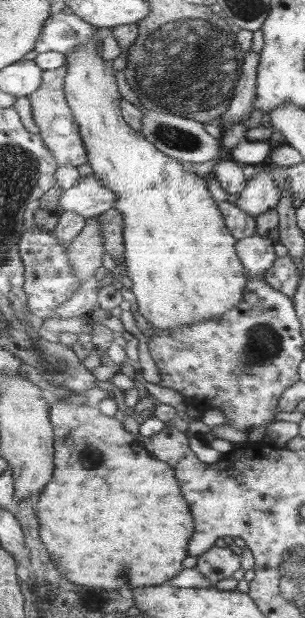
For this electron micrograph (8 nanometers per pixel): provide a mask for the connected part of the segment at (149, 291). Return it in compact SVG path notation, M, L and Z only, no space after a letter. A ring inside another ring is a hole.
M91 41L77 47L71 54L68 54L66 65L68 73L66 78L66 98L70 105L71 111L74 113L75 120L78 122L82 137L86 145L87 154L89 156L88 163L93 169L94 175L107 188L114 190L118 194L116 207L123 212L123 220L125 220L125 238L126 256L125 262L127 265L128 278L133 282L132 291L136 296L140 314L154 328L178 328L178 326L187 326L188 324L199 324L204 320L213 320L223 316L226 312L236 309L240 302L244 301L246 286L249 282L248 270L245 269L243 261L240 259L237 243L231 230L227 227L226 218L222 214L222 209L219 207L213 196L209 193L209 184L205 176L199 176L193 172L187 171L179 161L170 158L163 152L159 151L155 145L144 137L143 133L137 133L135 129L125 121L122 114L122 98L119 92L119 84L115 78L116 71L113 70L108 61L101 55L103 42Z

